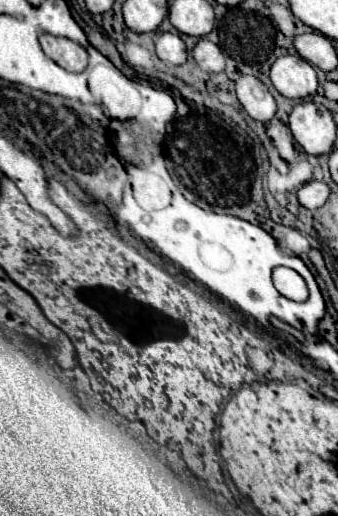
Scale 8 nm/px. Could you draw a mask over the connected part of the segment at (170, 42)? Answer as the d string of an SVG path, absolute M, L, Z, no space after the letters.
M158 33L154 39L156 55L166 65L182 65L186 61L186 45L176 33Z

